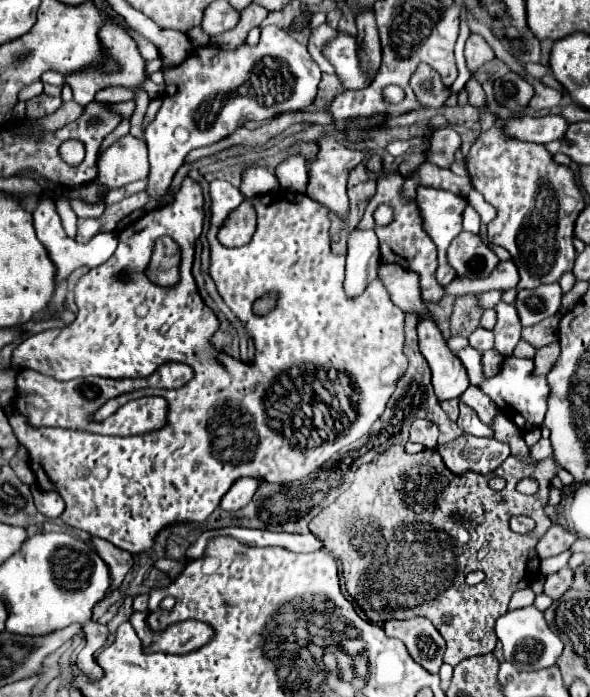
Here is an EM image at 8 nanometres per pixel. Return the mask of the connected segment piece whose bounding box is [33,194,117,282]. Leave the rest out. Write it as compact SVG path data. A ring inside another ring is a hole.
M43 196L37 210L33 212L33 222L35 222L35 230L37 230L37 238L41 240L41 244L47 248L51 260L55 262L57 266L57 282L61 282L63 278L67 278L75 268L79 266L87 266L87 268L97 268L101 266L103 262L107 262L111 258L111 254L115 252L117 248L117 234L115 232L99 232L97 236L93 236L87 244L79 244L75 240L71 240L63 226L61 226L61 218L55 210L55 204L51 200L51 196Z

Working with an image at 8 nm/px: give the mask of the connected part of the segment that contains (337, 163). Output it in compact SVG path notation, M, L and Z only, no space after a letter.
M323 136L319 142L319 152L317 152L317 158L311 162L309 166L309 182L307 182L307 196L329 206L333 212L337 212L339 216L347 216L347 210L349 210L349 200L347 200L347 192L345 192L345 186L347 186L347 178L349 178L349 172L361 164L367 156L367 150L351 150L351 148L345 148L343 144L339 144L333 136Z

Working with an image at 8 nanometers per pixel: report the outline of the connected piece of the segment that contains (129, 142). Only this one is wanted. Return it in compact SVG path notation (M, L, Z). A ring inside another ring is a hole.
M131 134L119 138L115 144L111 144L105 152L99 154L97 168L99 168L99 174L97 174L97 178L93 182L65 189L63 194L70 199L83 200L87 204L97 204L97 202L105 200L105 196L111 190L115 190L115 188L121 188L121 186L131 184L135 180L145 180L147 174L149 174L149 162L147 162L145 142L133 138Z

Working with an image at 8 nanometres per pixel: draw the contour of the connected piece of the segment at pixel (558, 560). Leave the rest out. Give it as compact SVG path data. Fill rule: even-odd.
M565 550L565 552L561 552L559 556L543 558L543 560L541 560L541 566L539 566L541 574L543 574L543 576L549 576L549 574L555 574L555 572L559 572L561 568L565 568L565 566L567 566L567 562L569 562L569 556L571 556L571 552L569 552L569 550Z

